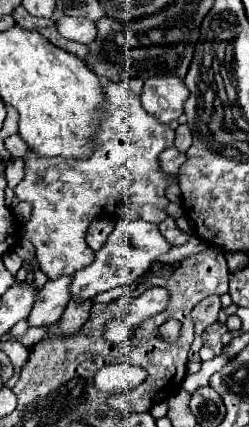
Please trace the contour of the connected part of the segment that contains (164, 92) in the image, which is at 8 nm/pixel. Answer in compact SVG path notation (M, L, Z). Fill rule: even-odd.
M177 73L167 75L153 75L145 79L141 103L143 107L159 117L165 125L173 119L179 119L183 115L183 105L189 97L189 89L185 81Z

